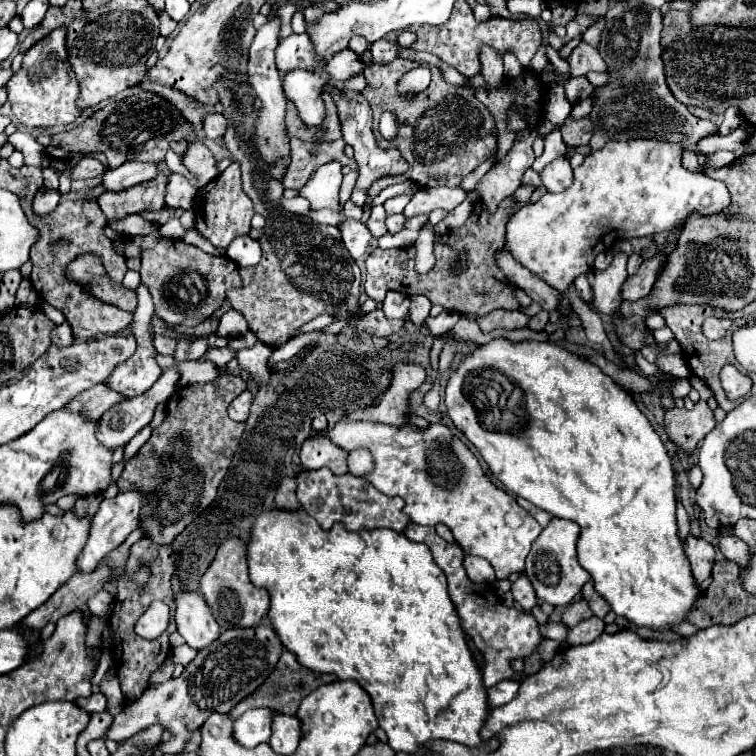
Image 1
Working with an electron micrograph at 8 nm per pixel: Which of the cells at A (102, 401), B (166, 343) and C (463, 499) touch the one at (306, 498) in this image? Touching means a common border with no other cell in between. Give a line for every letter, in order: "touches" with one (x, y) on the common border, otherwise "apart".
A: apart
B: apart
C: touches (390, 496)

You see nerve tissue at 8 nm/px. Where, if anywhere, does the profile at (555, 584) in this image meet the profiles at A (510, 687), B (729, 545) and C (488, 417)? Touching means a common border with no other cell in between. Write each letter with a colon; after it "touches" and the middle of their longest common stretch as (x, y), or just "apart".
A: apart
B: apart
C: touches (576, 543)

